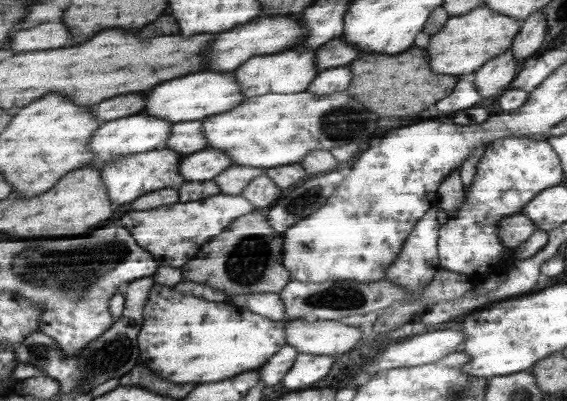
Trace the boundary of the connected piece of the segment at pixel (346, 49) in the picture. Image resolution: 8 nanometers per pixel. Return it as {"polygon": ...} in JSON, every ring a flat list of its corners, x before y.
{"polygon":[[343,37,331,39,325,45,321,45,315,50,315,61,317,61,317,71,325,71,334,67,349,66,357,59,361,52,359,47,347,43]]}

